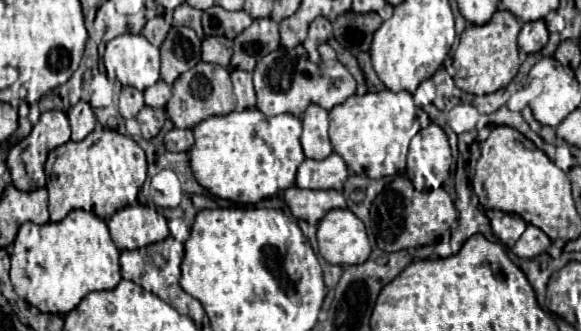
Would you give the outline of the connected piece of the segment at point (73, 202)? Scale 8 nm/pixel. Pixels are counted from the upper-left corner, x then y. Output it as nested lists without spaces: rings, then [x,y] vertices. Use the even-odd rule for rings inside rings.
[[[96,128],[82,142],[66,142],[48,154],[46,190],[50,196],[50,222],[60,222],[76,208],[90,210],[98,218],[108,220],[116,210],[136,202],[146,178],[146,154],[130,136],[108,128]]]

